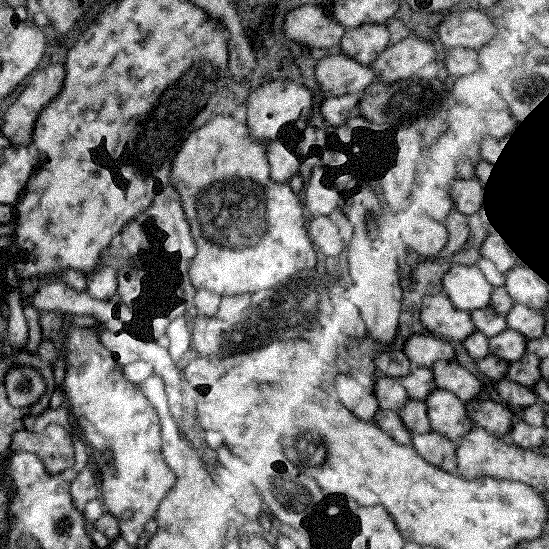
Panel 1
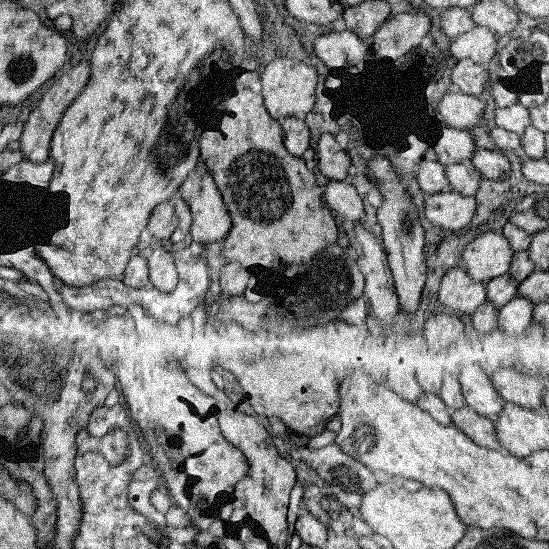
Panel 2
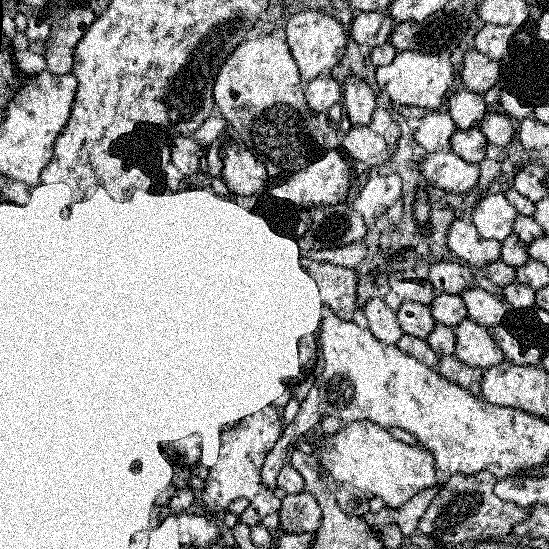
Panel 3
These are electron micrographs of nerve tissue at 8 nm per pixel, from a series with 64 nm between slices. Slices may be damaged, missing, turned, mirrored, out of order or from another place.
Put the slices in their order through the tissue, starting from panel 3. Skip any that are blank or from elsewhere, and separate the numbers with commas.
3, 2, 1

